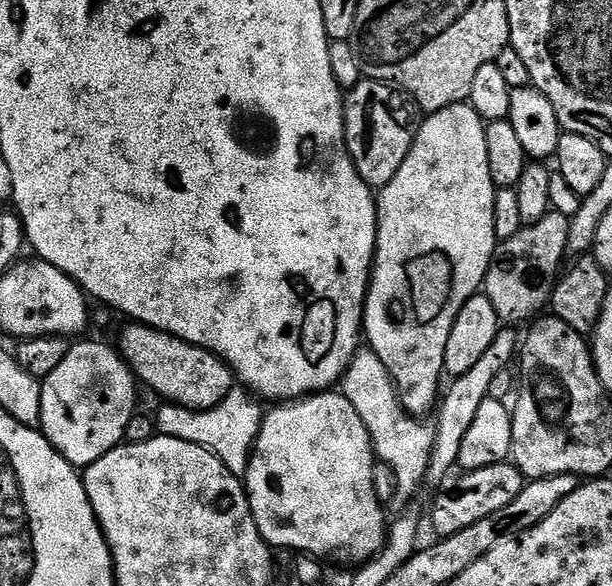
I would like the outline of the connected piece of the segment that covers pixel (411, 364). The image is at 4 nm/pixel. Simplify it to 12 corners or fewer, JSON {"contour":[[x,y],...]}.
{"contour":[[485,124],[417,126],[377,194],[364,341],[403,409],[440,395],[498,244]]}

